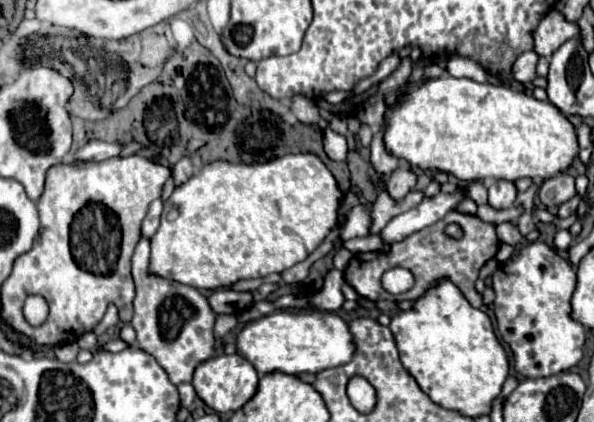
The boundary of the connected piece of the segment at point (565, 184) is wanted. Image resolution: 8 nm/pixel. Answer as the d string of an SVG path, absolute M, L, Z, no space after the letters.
M569 173L551 177L543 181L539 189L539 199L547 209L557 209L561 203L569 201L575 195L575 179Z

